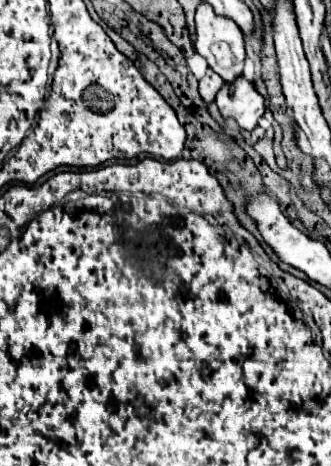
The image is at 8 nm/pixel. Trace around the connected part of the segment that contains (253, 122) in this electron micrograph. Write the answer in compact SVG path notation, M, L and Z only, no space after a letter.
M244 77L236 81L232 93L228 91L228 87L222 87L216 95L216 105L222 117L234 119L238 127L246 131L252 131L264 115L264 99Z

